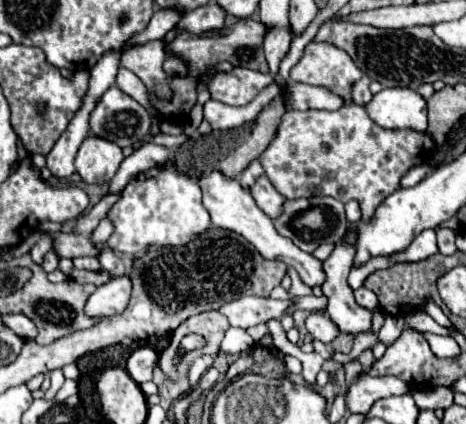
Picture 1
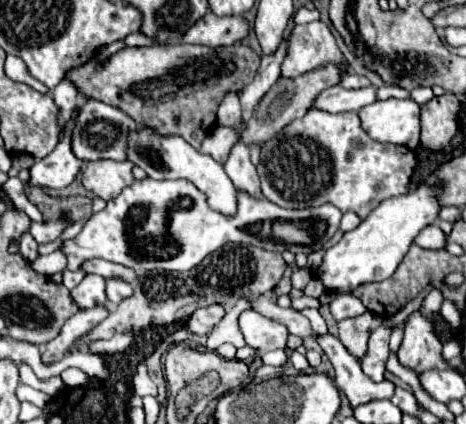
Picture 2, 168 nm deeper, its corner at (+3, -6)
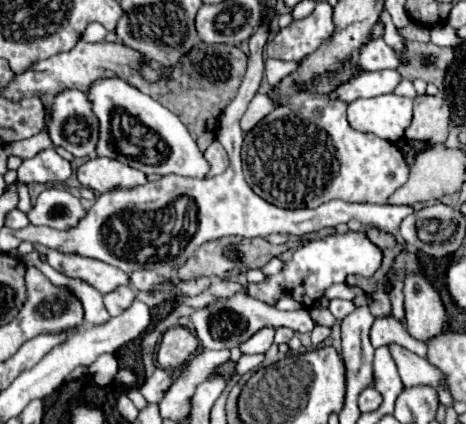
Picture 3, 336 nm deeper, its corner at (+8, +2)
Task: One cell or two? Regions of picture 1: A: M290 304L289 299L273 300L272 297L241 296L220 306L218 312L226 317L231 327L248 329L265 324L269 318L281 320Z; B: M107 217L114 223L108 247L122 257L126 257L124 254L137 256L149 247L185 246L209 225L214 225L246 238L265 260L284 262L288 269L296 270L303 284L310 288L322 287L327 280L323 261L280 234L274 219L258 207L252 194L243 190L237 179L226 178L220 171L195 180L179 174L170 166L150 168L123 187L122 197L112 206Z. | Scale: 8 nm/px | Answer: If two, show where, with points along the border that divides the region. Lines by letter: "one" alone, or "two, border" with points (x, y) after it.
A: one
B: two, border (196, 180), (201, 191), (203, 207), (207, 211), (211, 224)

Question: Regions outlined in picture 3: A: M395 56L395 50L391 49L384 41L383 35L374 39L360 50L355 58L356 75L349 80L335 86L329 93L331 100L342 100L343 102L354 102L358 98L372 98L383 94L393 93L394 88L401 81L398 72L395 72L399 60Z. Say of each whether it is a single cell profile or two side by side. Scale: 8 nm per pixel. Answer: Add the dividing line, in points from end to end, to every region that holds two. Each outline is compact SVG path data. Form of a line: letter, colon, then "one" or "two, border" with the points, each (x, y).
A: two, border (394, 69), (360, 70), (357, 73)

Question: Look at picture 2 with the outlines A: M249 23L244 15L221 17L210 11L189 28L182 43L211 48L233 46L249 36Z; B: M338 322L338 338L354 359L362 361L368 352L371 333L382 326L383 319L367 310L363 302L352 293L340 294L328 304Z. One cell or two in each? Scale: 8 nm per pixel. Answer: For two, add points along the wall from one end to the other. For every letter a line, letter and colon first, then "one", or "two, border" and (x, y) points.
A: one
B: two, border (367, 310), (359, 315), (337, 321)

